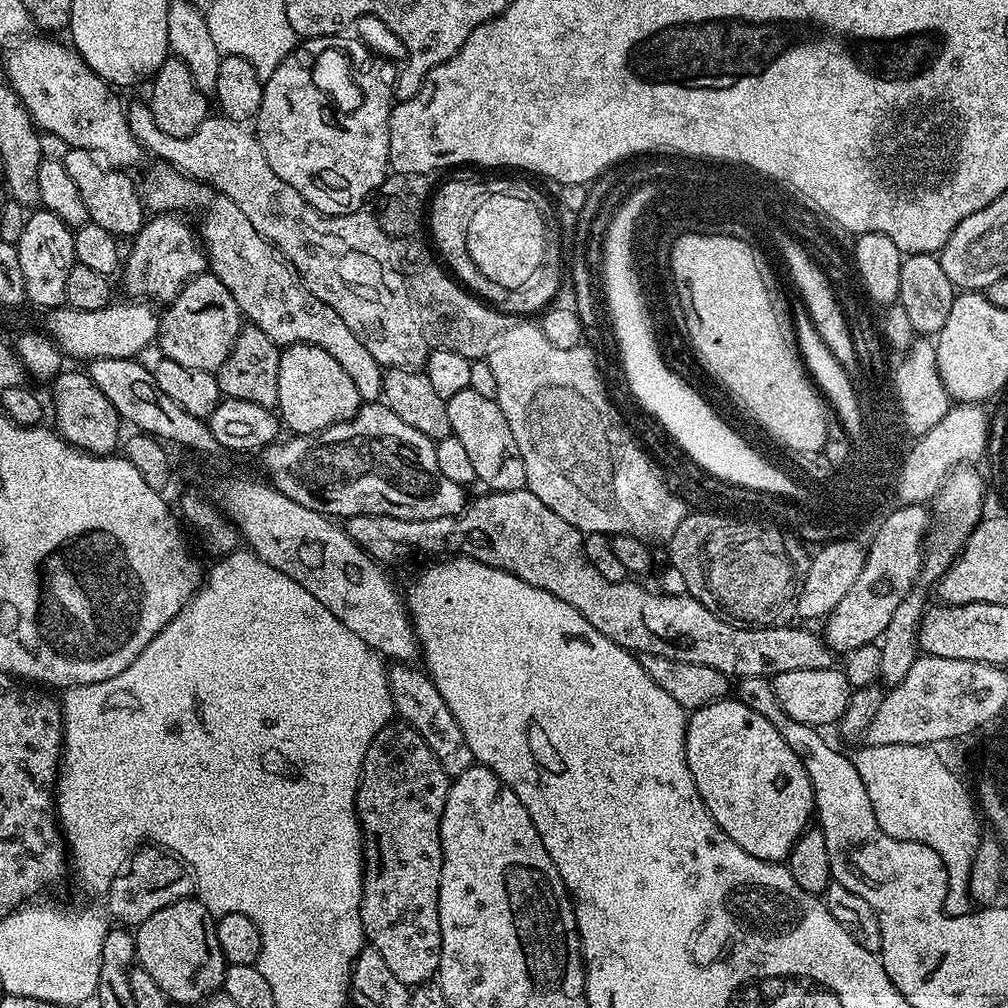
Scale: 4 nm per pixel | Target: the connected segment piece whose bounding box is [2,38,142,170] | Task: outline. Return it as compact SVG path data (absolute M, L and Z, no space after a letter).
M54 38L44 39L48 40L25 39L21 48L9 47L2 69L9 86L28 107L37 129L58 135L69 148L84 148L99 154L117 169L131 169L131 164L142 157L142 149L128 125L125 105L120 105L108 81L93 72L75 47L58 44Z

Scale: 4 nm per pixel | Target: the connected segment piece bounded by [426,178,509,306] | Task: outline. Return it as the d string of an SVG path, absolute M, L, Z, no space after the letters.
M456 178L456 186L446 186L441 183L433 191L432 199L426 208L426 232L430 237L430 244L435 255L455 279L489 305L503 306L509 289L498 286L498 282L490 282L490 278L486 278L486 274L482 274L482 270L474 266L474 258L470 258L468 249L470 218L474 218L474 210L482 206L482 202L488 195L490 195L490 188L484 184L475 184L474 181L466 180L466 178Z

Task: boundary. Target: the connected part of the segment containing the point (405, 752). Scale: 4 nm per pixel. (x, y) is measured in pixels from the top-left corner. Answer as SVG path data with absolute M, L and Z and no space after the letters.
M390 722L378 730L366 750L360 785L356 791L356 816L360 819L360 839L364 853L364 889L360 903L364 938L374 950L378 950L378 954L382 954L394 978L409 986L427 984L440 971L440 823L449 783L446 770L442 770L438 758L434 758L422 734L403 722Z

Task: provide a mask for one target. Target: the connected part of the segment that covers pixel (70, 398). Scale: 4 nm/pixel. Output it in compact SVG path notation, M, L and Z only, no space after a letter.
M61 371L51 381L50 387L52 387L50 412L51 415L52 412L56 415L54 428L55 431L59 432L62 439L68 444L73 444L75 448L92 453L93 456L107 456L117 451L122 440L120 415L118 410L114 410L114 402L110 402L110 398L106 398L106 394L102 394L102 390L98 390L98 386L94 386L94 382L89 378L87 371Z

